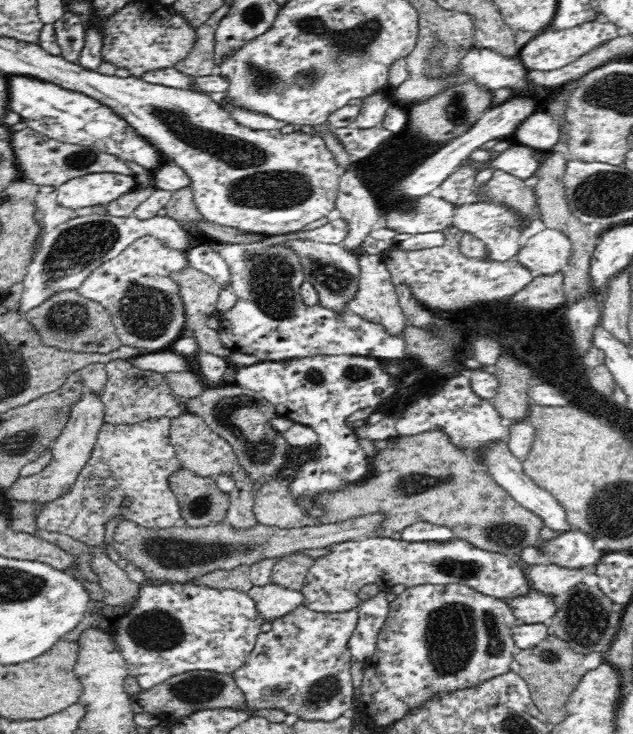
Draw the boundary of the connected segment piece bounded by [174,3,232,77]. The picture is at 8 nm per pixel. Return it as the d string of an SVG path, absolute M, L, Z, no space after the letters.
M224 3L212 16L196 29L196 42L190 50L190 54L184 60L176 62L174 68L191 77L215 74L216 66L214 60L215 35L218 22L228 14L232 3Z

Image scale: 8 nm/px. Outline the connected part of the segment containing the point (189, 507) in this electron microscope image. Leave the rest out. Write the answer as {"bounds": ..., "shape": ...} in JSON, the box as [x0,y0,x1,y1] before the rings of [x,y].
{"bounds":[168,468,230,528],"shape":[[[180,468],[168,478],[168,483],[177,496],[186,526],[200,528],[226,518],[230,500],[218,489],[214,478],[201,477]]]}

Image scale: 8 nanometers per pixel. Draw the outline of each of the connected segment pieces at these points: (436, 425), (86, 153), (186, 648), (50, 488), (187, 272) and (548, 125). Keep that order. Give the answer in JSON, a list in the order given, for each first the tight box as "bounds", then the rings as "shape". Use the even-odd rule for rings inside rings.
[{"bounds":[395,373,509,461],"shape":[[[464,373],[448,378],[434,396],[418,396],[412,399],[402,411],[402,416],[396,420],[395,428],[400,437],[442,429],[450,437],[452,444],[478,461],[482,457],[482,447],[492,441],[506,441],[509,423],[505,423],[499,415],[492,400],[480,398],[472,390],[470,379]]]},{"bounds":[10,127,136,188],"shape":[[[30,127],[14,131],[10,136],[16,165],[23,173],[23,179],[40,187],[52,186],[58,188],[68,180],[102,171],[136,177],[132,168],[125,161],[94,146],[82,147],[77,144],[62,143],[49,138],[45,134],[36,132]]]},{"bounds":[114,581,264,690],"shape":[[[193,581],[189,582],[174,582],[165,583],[162,585],[150,585],[144,586],[139,592],[139,597],[136,600],[136,604],[128,610],[127,614],[122,617],[118,623],[118,628],[116,628],[116,634],[114,635],[114,640],[118,647],[120,647],[121,656],[127,662],[128,674],[133,676],[138,681],[138,685],[142,690],[150,690],[154,686],[162,684],[178,674],[184,674],[192,671],[207,670],[212,672],[219,672],[220,674],[232,675],[236,672],[244,661],[253,652],[258,636],[261,634],[261,626],[264,624],[264,619],[260,617],[259,612],[256,608],[256,603],[252,598],[248,596],[245,592],[240,592],[239,590],[232,590],[230,588],[224,588],[224,590],[218,590],[212,588],[211,586],[196,586]]]},{"bounds":[3,389,105,503],"shape":[[[85,389],[82,392],[82,398],[72,404],[70,413],[68,423],[60,432],[60,436],[51,445],[51,459],[48,466],[38,474],[29,477],[18,477],[15,483],[3,490],[11,500],[22,503],[30,503],[32,501],[52,502],[60,494],[70,490],[70,486],[74,485],[80,470],[84,468],[84,464],[92,456],[92,448],[96,444],[98,433],[102,425],[105,424],[103,422],[105,406],[100,394],[89,392]]]},{"bounds":[172,264,221,328],"shape":[[[187,264],[184,269],[172,274],[172,281],[178,283],[184,305],[185,328],[202,328],[208,318],[216,315],[216,302],[221,287],[208,274]]]},{"bounds":[512,111,561,152],"shape":[[[547,111],[528,115],[516,129],[512,140],[538,152],[548,152],[560,141],[561,122]]]}]

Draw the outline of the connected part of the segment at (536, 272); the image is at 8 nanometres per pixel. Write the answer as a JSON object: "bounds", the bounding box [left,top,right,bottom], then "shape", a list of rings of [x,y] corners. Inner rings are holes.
{"bounds":[517,228,572,278],"shape":[[[546,228],[531,236],[517,254],[518,262],[531,270],[534,278],[563,271],[570,260],[572,247],[563,231]]]}

